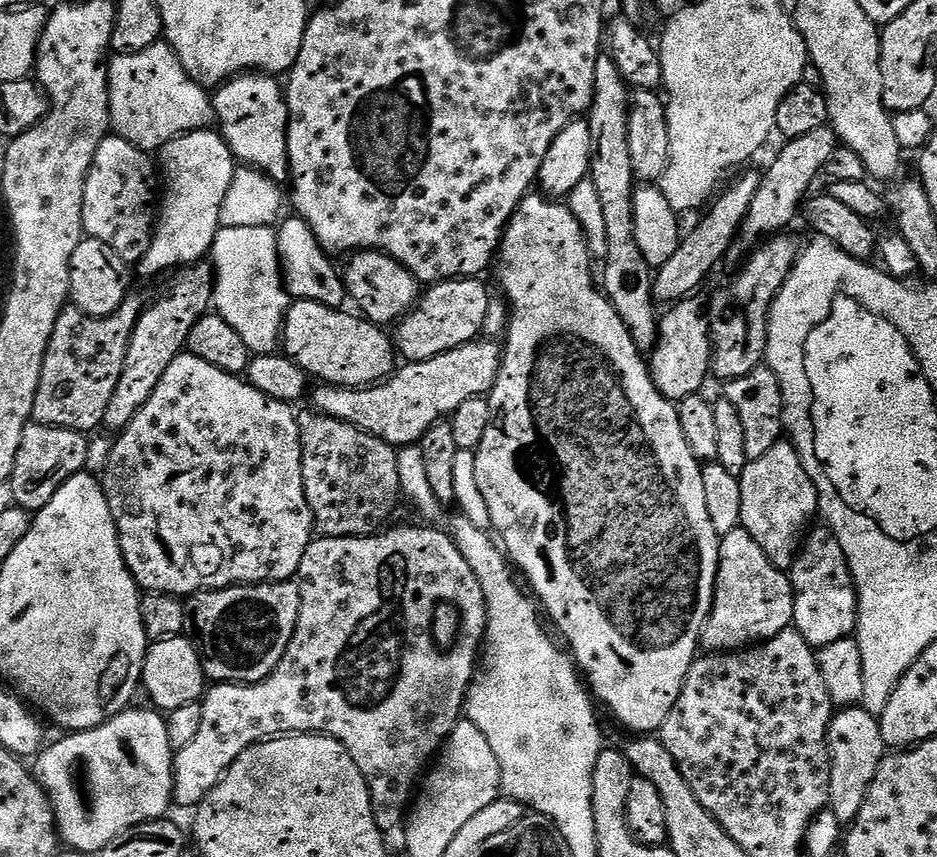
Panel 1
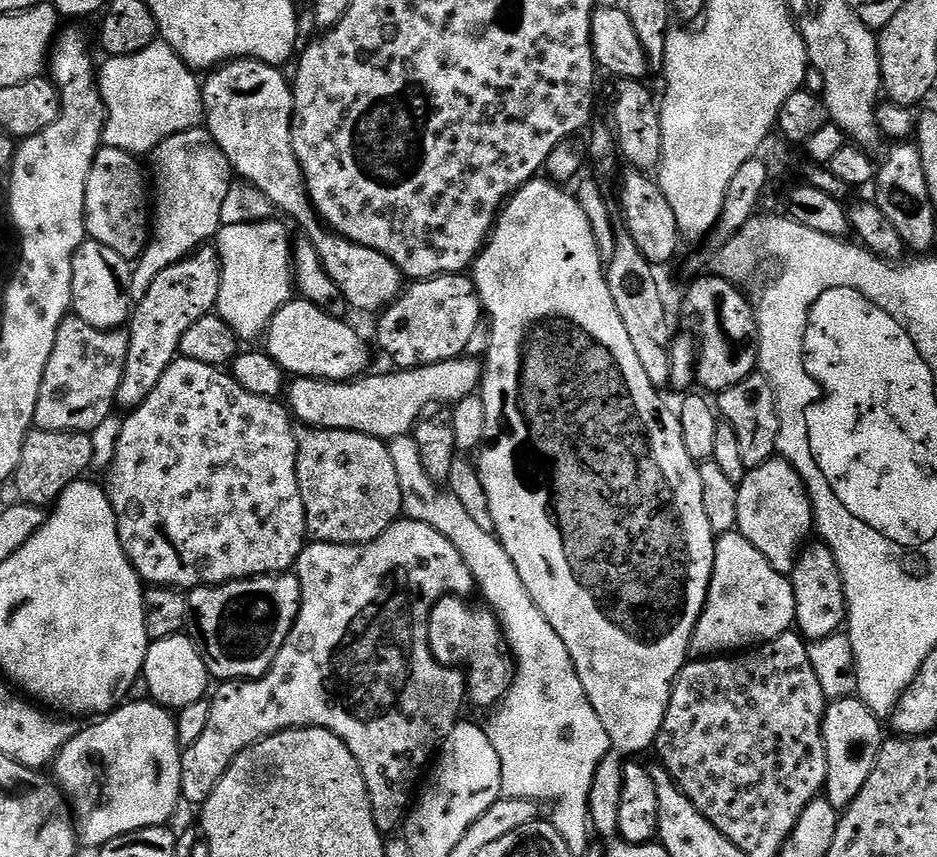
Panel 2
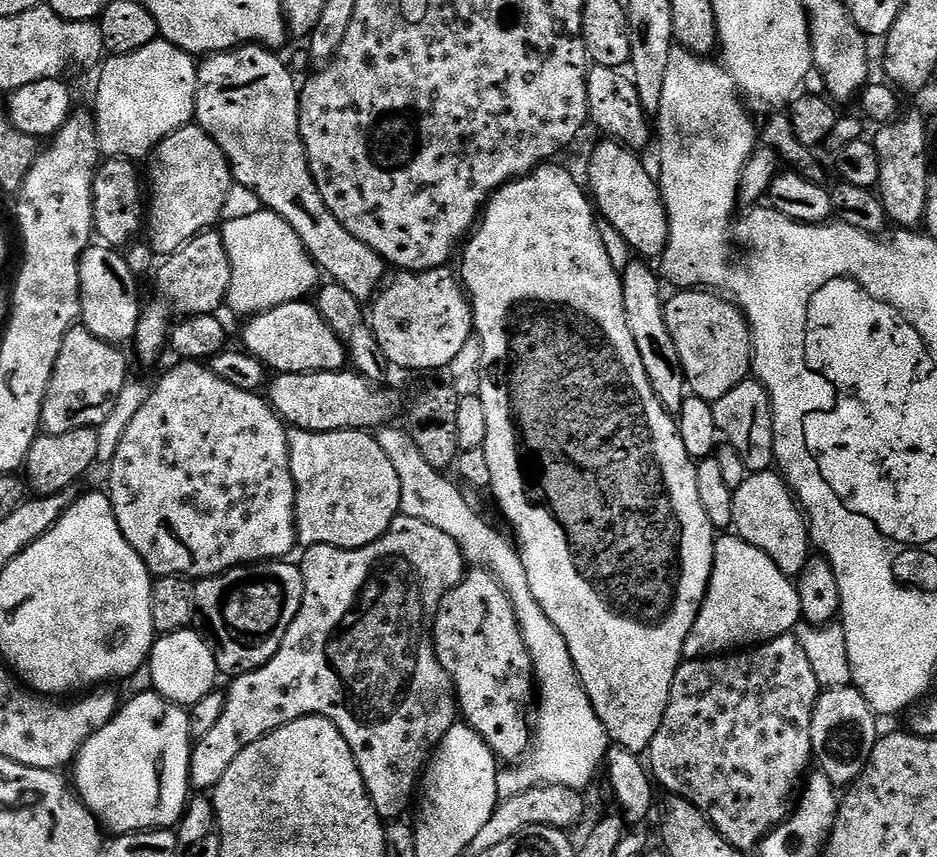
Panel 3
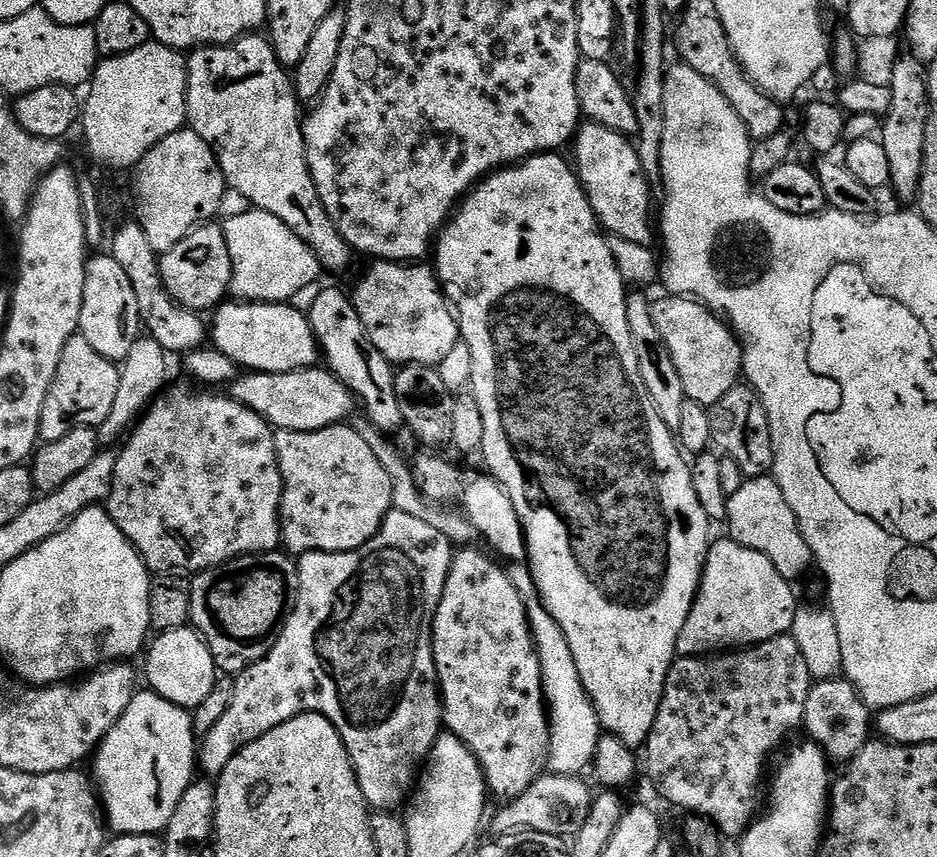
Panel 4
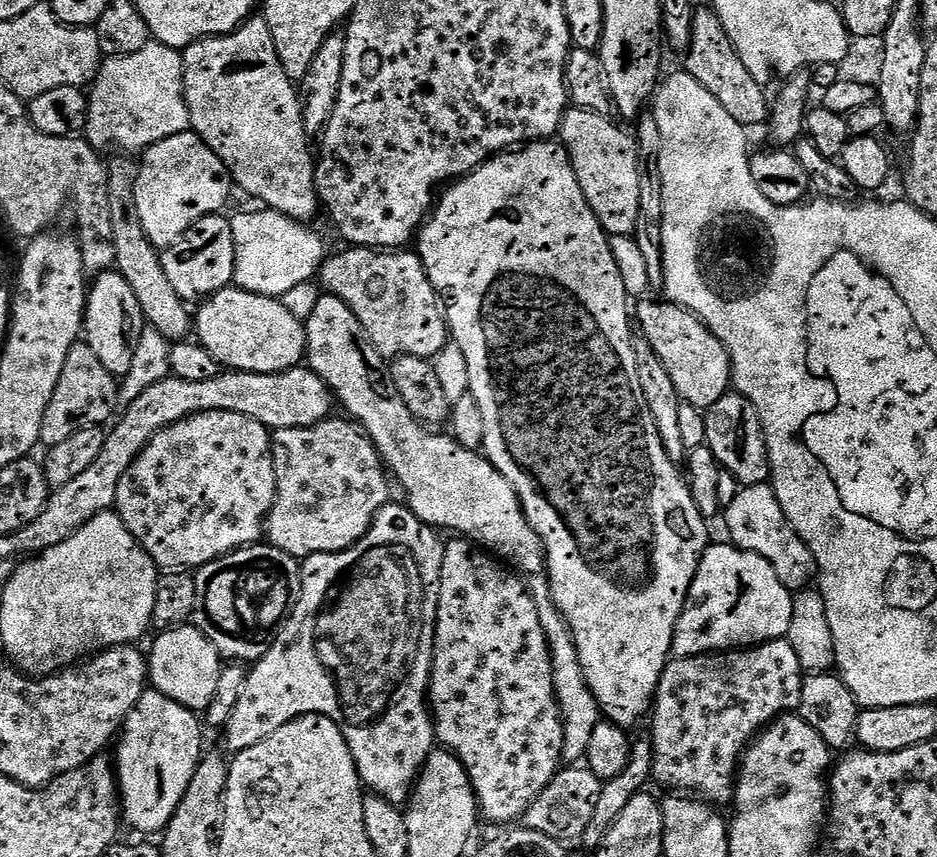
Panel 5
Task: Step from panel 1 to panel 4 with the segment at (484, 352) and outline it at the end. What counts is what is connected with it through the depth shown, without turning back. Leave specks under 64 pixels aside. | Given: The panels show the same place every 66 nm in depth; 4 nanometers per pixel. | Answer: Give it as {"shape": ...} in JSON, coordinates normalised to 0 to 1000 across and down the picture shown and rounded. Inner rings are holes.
{"shape":[[[346,427],[323,429],[317,434],[260,436],[247,449],[245,461],[258,474],[275,482],[295,502],[304,499],[311,504],[334,504],[368,494],[377,484],[376,457]]]}

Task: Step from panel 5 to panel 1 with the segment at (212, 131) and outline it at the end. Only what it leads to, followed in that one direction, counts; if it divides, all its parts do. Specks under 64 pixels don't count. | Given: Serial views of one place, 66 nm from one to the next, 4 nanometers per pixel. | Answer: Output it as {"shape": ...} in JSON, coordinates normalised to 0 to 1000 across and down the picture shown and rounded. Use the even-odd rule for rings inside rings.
{"shape":[[[257,86],[240,93],[226,112],[226,130],[233,153],[240,168],[257,193],[272,196],[296,212],[306,211],[307,204],[307,118],[302,102],[293,98],[286,86]],[[392,292],[375,295],[370,303],[371,309],[366,309],[365,313],[367,341],[380,354],[381,361],[379,359],[379,363],[387,372],[394,373],[397,378],[418,380],[443,359],[445,350],[450,344],[450,333],[442,320],[438,320],[438,315],[433,315],[433,310],[429,310],[424,303],[412,298],[411,294],[394,294]]]}

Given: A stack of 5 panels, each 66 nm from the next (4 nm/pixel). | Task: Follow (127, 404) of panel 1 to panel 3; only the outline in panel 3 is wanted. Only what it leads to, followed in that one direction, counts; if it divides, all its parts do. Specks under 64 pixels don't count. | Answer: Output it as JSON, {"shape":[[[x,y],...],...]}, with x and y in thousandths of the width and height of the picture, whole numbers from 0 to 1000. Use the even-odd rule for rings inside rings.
{"shape":[[[231,268],[213,271],[187,296],[174,300],[172,308],[175,309],[171,314],[165,314],[166,347],[153,356],[143,393],[145,415],[154,425],[162,425],[170,418],[171,410],[180,400],[181,384],[189,371],[234,365],[235,355],[237,359],[241,351],[247,324],[242,294],[236,272]]]}

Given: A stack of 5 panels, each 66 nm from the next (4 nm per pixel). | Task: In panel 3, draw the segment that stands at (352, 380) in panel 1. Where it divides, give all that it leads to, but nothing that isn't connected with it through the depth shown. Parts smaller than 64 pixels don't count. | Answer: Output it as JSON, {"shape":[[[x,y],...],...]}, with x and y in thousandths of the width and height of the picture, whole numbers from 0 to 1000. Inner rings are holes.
{"shape":[[[332,354],[297,356],[286,364],[268,370],[260,383],[259,410],[273,417],[291,435],[300,434],[362,434],[368,428],[369,415],[361,405],[354,389],[355,379],[342,370]]]}

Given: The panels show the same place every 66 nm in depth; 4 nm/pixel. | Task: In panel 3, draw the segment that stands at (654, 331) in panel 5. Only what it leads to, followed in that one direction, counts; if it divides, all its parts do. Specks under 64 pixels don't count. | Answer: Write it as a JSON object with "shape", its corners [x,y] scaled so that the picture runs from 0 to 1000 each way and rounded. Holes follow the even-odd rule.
{"shape":[[[726,338],[709,352],[711,385],[724,411],[737,461],[757,469],[779,460],[803,434],[803,384],[793,364],[760,338]]]}

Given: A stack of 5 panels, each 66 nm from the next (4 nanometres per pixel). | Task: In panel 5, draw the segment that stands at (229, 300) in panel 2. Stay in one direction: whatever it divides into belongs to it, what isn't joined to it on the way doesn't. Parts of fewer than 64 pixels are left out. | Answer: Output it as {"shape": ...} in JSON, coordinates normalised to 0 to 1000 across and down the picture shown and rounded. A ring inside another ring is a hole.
{"shape":[[[275,243],[273,247],[258,247],[247,253],[247,268],[250,274],[251,289],[251,335],[267,342],[280,343],[282,347],[300,349],[329,327],[340,321],[342,312],[348,302],[346,282],[343,275],[328,261],[318,260],[308,252],[290,244]]]}

